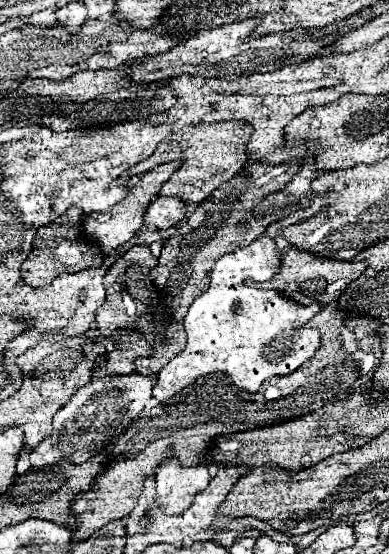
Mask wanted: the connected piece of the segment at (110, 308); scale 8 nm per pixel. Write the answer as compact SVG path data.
M137 244L131 250L119 254L117 260L107 270L107 274L103 276L105 278L107 300L95 312L95 322L97 322L97 328L101 330L103 336L111 336L119 328L139 330L153 344L153 350L147 358L147 366L151 366L151 368L145 368L145 372L143 372L143 368L137 368L137 372L157 376L161 372L161 368L185 348L187 338L185 338L183 326L169 322L167 314L161 312L161 308L159 308L157 290L155 290L155 286L151 282L151 276L149 276L149 270L155 264L157 264L157 258L151 254L151 250L147 246L141 246L141 244Z

